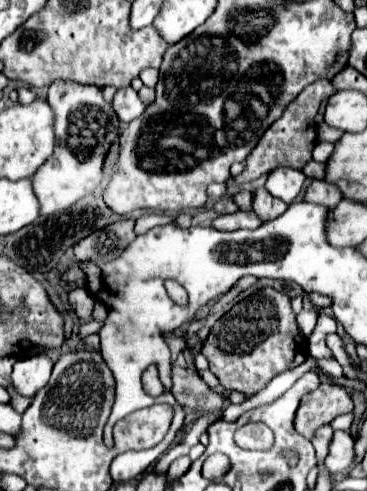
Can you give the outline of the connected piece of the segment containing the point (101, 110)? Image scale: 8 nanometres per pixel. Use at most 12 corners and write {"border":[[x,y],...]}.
{"border":[[54,80],[56,146],[32,176],[42,216],[102,182],[120,134],[98,86]]}

